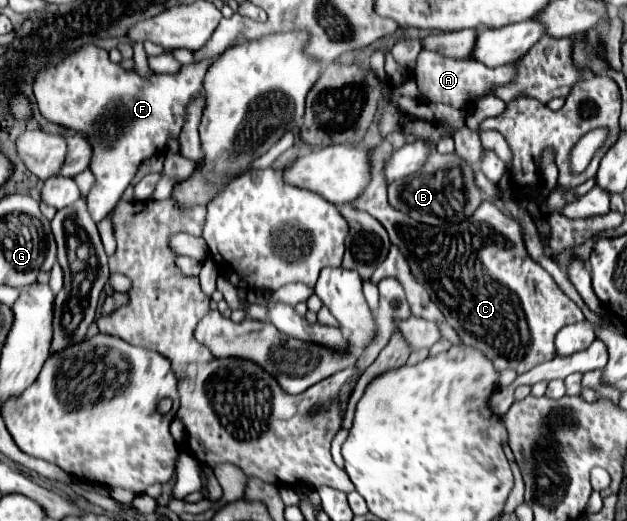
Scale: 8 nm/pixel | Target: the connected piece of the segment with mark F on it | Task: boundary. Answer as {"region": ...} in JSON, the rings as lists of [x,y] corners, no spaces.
{"region":[[[86,45],[74,57],[66,57],[62,65],[50,65],[50,69],[42,67],[38,71],[34,95],[40,113],[60,127],[86,133],[94,145],[90,171],[96,175],[96,185],[86,199],[94,223],[100,223],[114,209],[134,179],[138,165],[146,157],[164,153],[166,139],[180,133],[186,101],[202,89],[202,79],[218,57],[206,57],[196,65],[186,65],[176,75],[152,75],[146,81],[136,71],[112,63],[106,49]]]}

